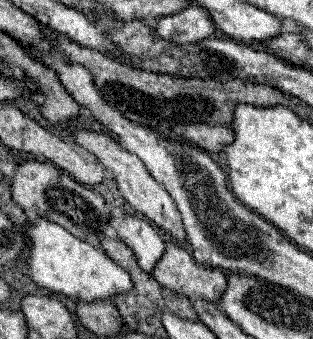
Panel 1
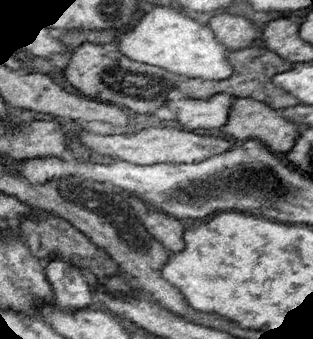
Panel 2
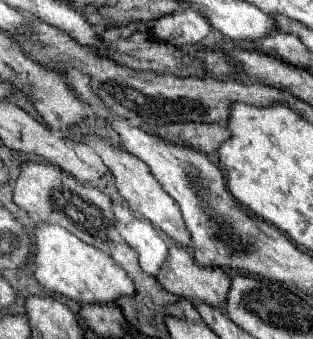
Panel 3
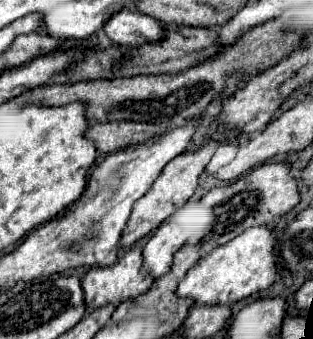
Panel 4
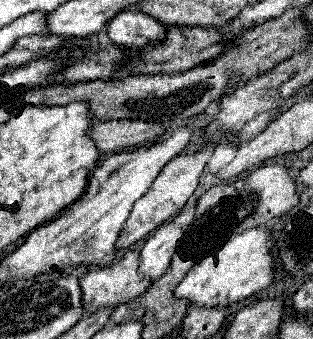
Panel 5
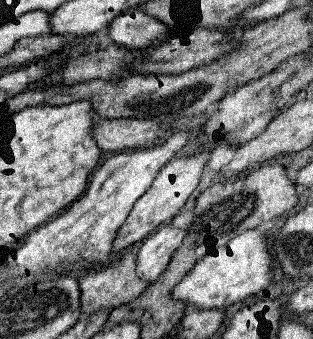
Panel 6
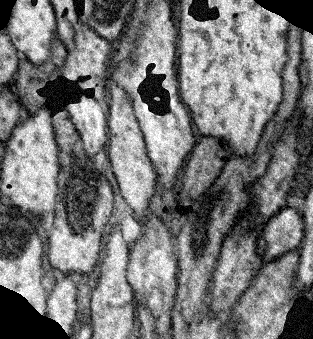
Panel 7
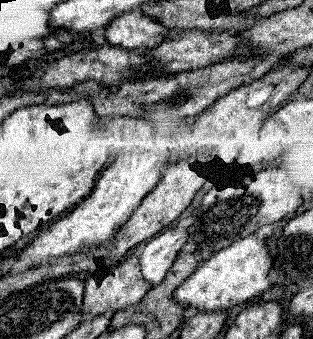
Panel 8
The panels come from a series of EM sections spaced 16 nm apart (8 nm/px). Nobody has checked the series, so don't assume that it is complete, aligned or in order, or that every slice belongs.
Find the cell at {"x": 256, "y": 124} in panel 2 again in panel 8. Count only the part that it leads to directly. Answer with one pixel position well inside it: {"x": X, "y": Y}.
{"x": 120, "y": 287}

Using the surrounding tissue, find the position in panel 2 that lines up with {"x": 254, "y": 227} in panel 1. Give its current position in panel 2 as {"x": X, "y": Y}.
{"x": 265, "y": 205}

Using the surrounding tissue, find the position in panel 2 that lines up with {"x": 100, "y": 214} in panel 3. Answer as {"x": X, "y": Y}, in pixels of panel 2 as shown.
{"x": 153, "y": 98}

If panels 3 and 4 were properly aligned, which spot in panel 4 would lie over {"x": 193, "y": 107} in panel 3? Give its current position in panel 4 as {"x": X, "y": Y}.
{"x": 119, "y": 107}

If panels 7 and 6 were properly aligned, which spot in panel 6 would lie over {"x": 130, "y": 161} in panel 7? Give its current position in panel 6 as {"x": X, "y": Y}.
{"x": 165, "y": 196}

